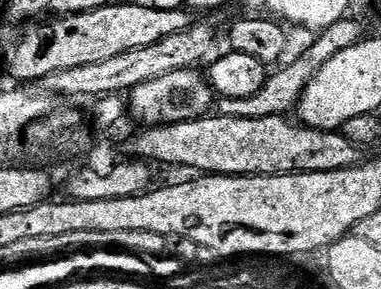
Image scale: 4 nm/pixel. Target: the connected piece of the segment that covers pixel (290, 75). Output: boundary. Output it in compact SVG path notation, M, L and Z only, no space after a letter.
M344 18L340 22L328 26L319 35L322 37L303 56L296 57L287 68L279 67L274 70L279 70L279 72L271 71L266 77L264 86L260 86L260 90L256 90L256 94L252 94L252 98L219 99L216 104L217 115L236 116L238 118L264 118L265 116L280 116L289 113L289 108L291 111L301 100L304 90L312 82L315 74L320 70L320 66L324 66L324 62L328 62L328 58L340 54L340 50L348 50L348 46L352 46L363 39L364 32L362 32L361 26L350 19Z

